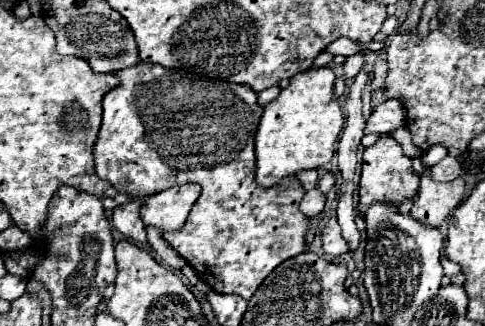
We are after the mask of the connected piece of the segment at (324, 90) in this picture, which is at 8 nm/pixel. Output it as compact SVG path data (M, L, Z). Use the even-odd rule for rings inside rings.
M329 67L307 69L305 73L295 75L289 87L281 89L279 97L273 99L269 105L265 105L265 111L257 129L257 139L255 139L255 157L257 157L255 181L261 187L273 187L287 175L295 175L303 169L319 169L331 161L345 127L343 109L333 97L333 81L335 81L335 73Z

